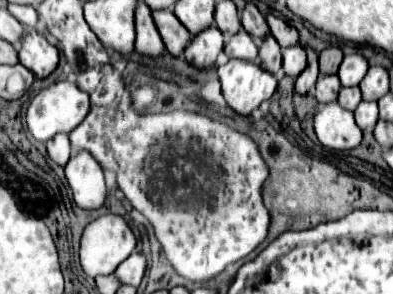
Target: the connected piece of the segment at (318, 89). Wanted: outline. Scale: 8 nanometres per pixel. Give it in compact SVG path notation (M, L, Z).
M319 76L317 84L315 84L315 98L319 100L319 104L327 104L335 100L335 94L339 94L339 78L333 76Z

